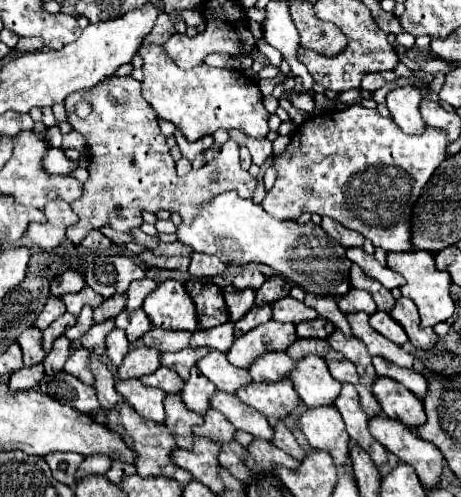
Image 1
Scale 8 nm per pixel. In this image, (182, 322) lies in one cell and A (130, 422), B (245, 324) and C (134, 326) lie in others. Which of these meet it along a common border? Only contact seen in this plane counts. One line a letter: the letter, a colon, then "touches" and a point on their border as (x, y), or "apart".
A: apart
B: apart
C: touches (147, 316)

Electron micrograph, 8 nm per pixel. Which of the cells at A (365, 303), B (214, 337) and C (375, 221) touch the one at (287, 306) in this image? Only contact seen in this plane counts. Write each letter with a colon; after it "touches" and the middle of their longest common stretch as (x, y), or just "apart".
A: apart
B: apart
C: apart

